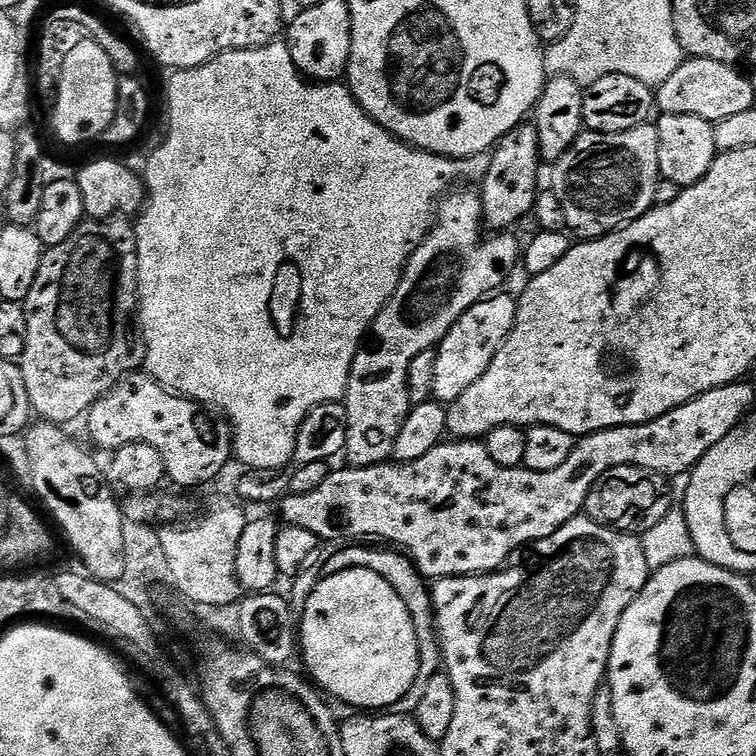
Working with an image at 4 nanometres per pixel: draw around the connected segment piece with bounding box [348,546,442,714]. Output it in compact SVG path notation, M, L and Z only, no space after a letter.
M348 546L348 560L352 560L352 567L369 568L374 570L374 574L386 578L394 594L398 594L398 598L406 602L406 610L410 610L410 618L414 622L414 634L418 638L418 650L420 651L420 669L414 678L414 686L410 686L408 693L400 699L398 708L401 713L415 714L430 683L430 678L434 678L434 674L442 668L440 638L436 634L436 612L432 609L432 590L426 577L416 569L416 561L411 555L400 550L393 550L388 546L364 547L368 546Z

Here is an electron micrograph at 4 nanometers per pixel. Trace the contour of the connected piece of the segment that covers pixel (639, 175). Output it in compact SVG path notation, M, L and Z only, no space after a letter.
M649 122L647 124L639 124L634 126L634 130L622 130L621 132L615 132L614 134L606 134L605 132L590 132L583 131L580 137L574 142L574 146L570 146L570 150L566 150L562 154L562 158L555 161L554 167L556 168L552 172L552 184L550 184L550 191L556 195L558 202L562 202L562 210L566 214L566 222L568 228L573 233L577 232L581 241L596 240L599 236L609 236L611 232L615 232L624 227L626 224L632 223L640 216L645 216L647 212L652 211L655 205L655 187L658 186L662 179L660 175L660 167L658 166L658 130L655 123Z

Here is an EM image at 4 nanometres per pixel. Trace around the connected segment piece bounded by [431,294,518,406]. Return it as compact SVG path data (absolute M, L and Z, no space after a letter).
M492 294L483 300L479 300L442 338L442 342L435 349L437 361L434 364L433 388L431 399L445 406L453 404L482 374L486 374L490 362L494 362L494 354L506 342L506 338L516 325L516 310L518 300L515 295Z

